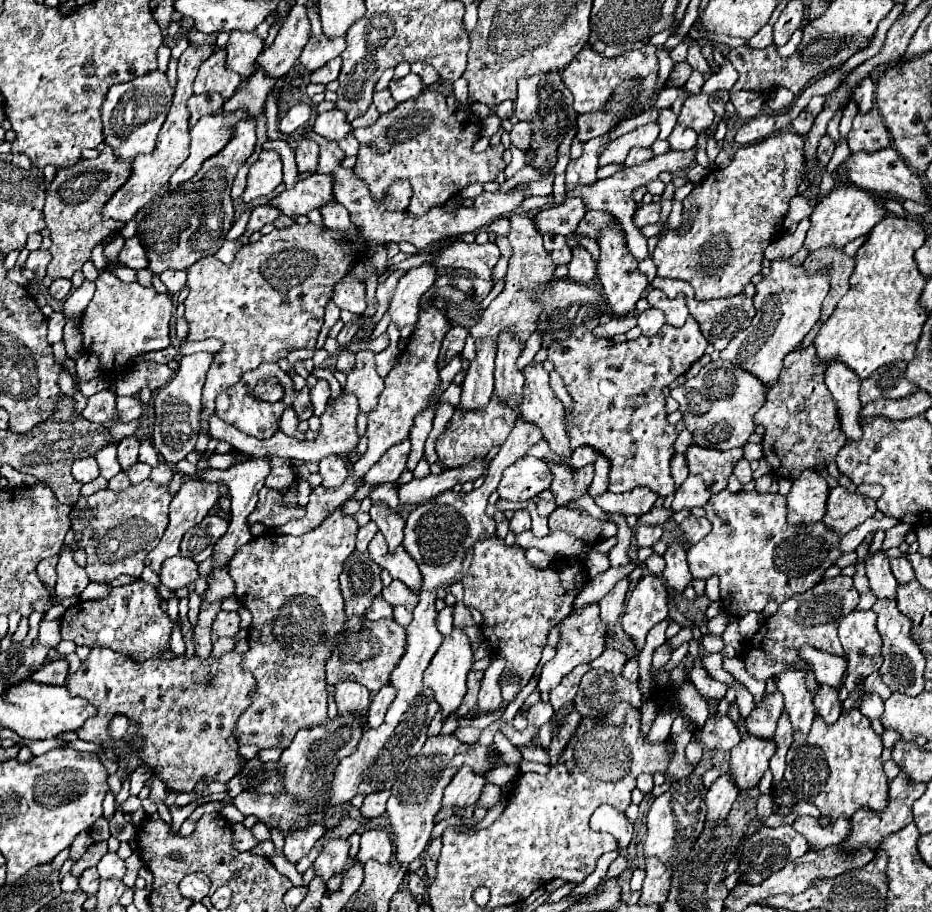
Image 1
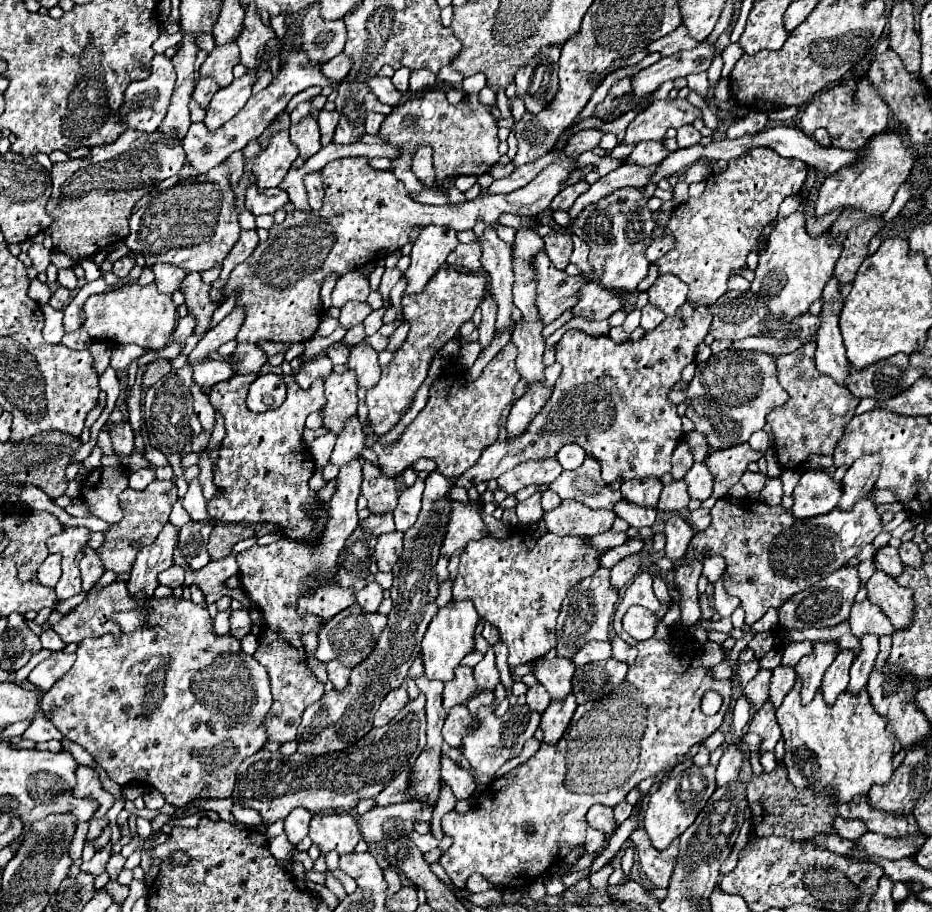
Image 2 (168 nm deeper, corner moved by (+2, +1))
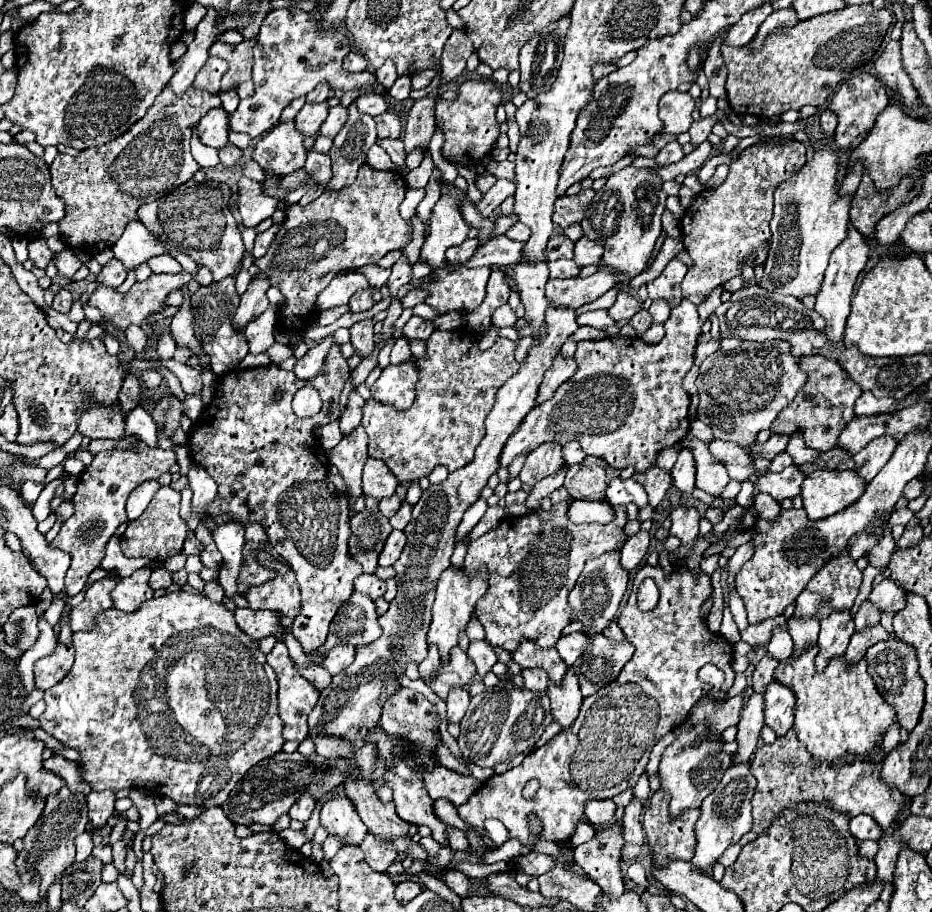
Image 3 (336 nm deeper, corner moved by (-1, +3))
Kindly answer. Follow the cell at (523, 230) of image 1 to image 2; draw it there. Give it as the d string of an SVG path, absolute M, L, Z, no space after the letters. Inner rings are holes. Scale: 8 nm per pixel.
M545 252L535 256L537 272L537 308L543 324L553 322L565 310L571 310L577 304L577 294L585 282L591 282L589 276L569 276L557 270Z

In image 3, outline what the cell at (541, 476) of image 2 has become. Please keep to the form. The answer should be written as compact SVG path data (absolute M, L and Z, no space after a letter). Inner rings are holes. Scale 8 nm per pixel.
M540 444L536 450L532 450L520 470L520 480L522 484L534 486L542 478L558 472L564 466L562 458L562 446L558 444Z

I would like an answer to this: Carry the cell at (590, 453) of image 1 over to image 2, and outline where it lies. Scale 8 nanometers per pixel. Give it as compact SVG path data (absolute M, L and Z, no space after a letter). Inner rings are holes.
M567 444L557 452L557 460L565 470L577 470L585 460L585 450L577 444Z

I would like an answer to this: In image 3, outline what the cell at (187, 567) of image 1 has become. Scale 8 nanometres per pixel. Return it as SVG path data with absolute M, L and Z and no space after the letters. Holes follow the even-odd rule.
M156 568L150 576L150 586L156 588L168 588L172 584L172 572L164 570L164 568Z

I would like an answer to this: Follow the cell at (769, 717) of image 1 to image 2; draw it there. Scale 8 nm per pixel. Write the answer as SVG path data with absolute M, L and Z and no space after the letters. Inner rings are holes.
M759 670L755 678L751 678L749 684L745 686L743 692L747 700L751 700L753 710L759 710L769 698L769 682L771 682L771 670Z

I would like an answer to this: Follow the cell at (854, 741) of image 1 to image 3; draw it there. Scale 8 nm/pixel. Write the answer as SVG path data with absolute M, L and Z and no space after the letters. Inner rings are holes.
M816 644L798 660L782 660L774 672L774 678L788 686L796 696L792 726L796 738L806 744L806 750L816 762L828 762L828 766L846 756L872 760L874 748L878 746L876 740L880 740L896 722L894 708L886 704L876 690L864 660L860 660L852 670L848 670L844 658L840 656L832 660L832 664L828 664L824 672L816 672L814 658Z

